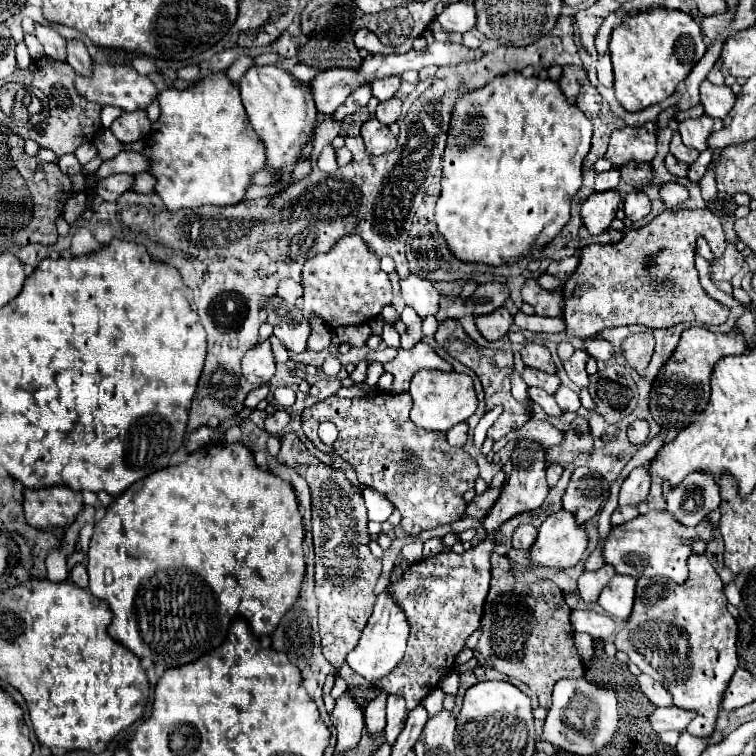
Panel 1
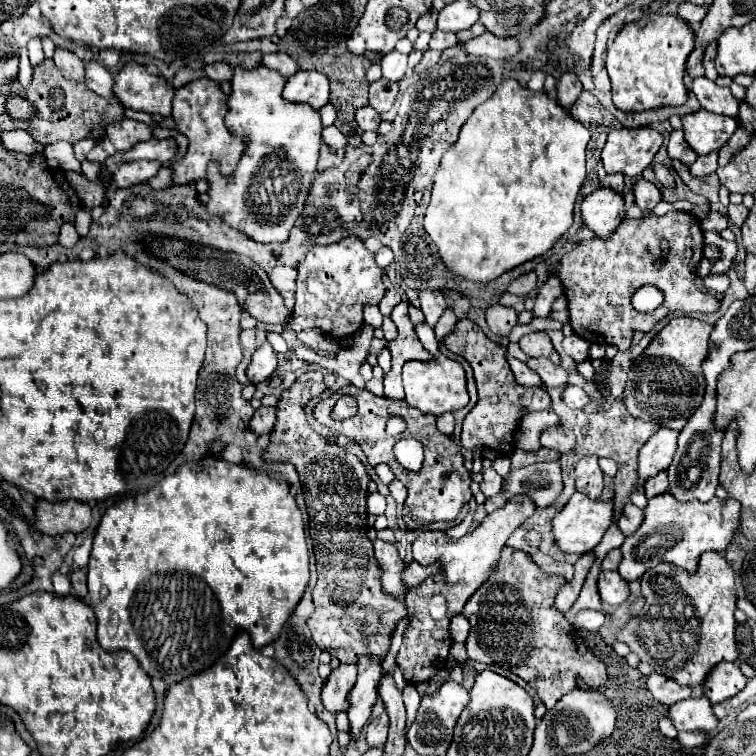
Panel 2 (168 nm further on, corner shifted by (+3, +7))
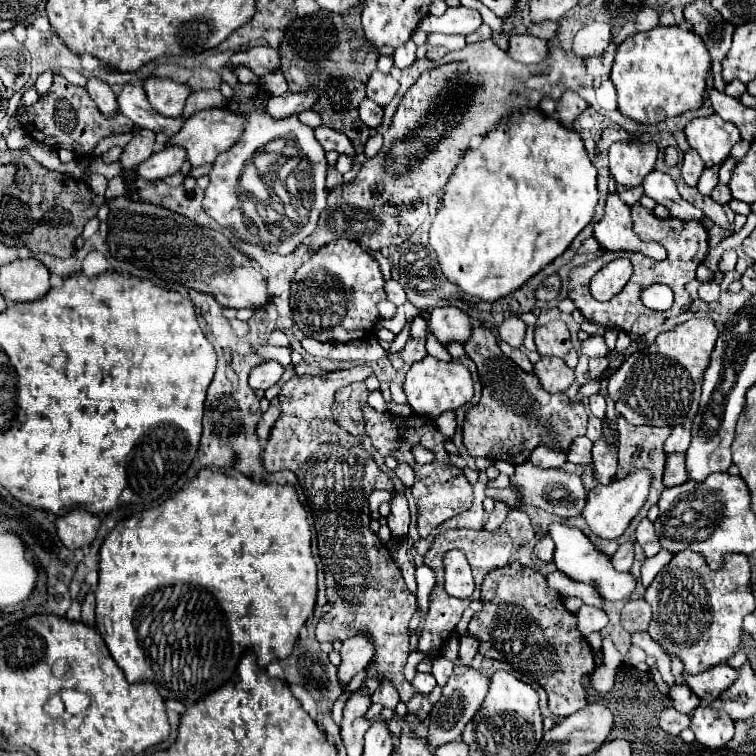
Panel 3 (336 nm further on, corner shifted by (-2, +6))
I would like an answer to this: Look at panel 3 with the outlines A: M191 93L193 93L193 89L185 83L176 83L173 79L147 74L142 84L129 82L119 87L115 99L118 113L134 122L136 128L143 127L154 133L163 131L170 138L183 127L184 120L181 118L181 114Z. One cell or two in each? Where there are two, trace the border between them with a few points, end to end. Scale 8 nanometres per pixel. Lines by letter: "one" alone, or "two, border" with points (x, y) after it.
A: two, border (142, 84), (141, 86), (146, 98), (156, 112), (166, 117), (180, 118)

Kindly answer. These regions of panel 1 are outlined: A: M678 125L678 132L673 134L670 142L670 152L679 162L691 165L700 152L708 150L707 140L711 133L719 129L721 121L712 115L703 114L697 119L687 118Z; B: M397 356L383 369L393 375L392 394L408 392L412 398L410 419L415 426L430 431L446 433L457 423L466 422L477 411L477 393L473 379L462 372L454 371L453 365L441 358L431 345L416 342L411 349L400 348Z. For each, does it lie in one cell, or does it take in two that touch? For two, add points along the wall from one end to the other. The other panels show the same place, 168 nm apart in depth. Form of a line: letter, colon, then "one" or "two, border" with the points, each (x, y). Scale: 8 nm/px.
A: two, border (678, 132), (681, 140), (687, 146), (700, 151)
B: two, border (453, 371), (440, 370), (438, 368), (421, 368), (410, 379), (408, 391)

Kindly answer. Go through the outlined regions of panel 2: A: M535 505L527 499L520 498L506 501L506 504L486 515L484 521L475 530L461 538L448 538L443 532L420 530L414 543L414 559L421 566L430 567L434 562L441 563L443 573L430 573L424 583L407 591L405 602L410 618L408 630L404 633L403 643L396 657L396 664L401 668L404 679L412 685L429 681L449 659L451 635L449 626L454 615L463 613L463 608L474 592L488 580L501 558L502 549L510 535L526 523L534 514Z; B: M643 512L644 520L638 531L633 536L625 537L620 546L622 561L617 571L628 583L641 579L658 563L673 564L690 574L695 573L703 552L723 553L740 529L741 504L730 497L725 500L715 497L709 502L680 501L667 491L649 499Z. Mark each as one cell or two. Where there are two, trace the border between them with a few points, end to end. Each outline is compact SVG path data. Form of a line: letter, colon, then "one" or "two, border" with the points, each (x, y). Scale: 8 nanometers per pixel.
A: one
B: one

